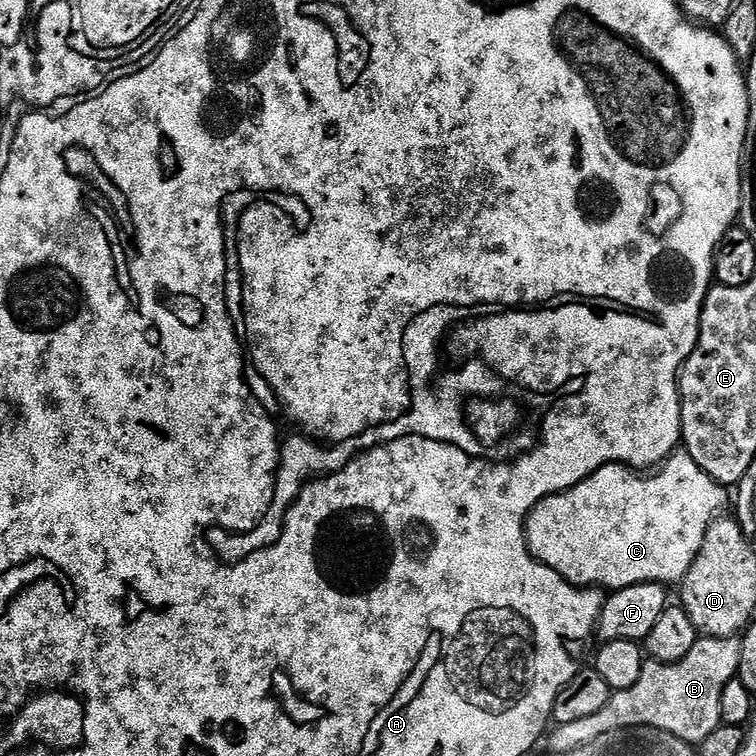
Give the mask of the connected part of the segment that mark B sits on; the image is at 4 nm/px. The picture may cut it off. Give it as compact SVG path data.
M706 636L697 639L694 650L690 650L690 654L686 654L686 658L682 658L682 662L677 664L663 664L649 659L645 663L642 674L638 674L638 682L634 682L632 688L613 692L606 706L602 706L598 714L590 714L590 718L582 718L578 722L556 724L547 733L546 744L548 740L550 751L566 754L571 748L581 748L606 734L620 732L624 728L657 728L666 730L666 734L674 734L682 738L687 744L699 746L706 738L710 738L710 734L714 734L714 730L722 722L720 719L722 690L726 690L730 681L737 679L738 662L742 662L742 646L735 636Z

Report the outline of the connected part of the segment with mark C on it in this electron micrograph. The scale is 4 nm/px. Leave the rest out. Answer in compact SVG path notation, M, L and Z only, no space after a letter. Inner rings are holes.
M683 450L673 452L663 464L659 465L658 470L651 474L629 468L627 464L607 464L599 468L597 472L591 472L586 479L575 484L573 488L567 488L564 492L554 492L533 506L532 511L528 513L526 525L528 550L536 560L550 566L550 570L554 570L563 580L575 584L577 588L588 588L588 580L593 580L597 586L604 590L625 588L642 582L654 582L665 586L679 585L690 570L690 566L706 538L706 530L723 513L720 511L724 508L724 492L726 492L725 485L710 478L710 474L706 474L702 470L702 466L698 466L698 462L694 462L694 458L690 458L690 454Z

